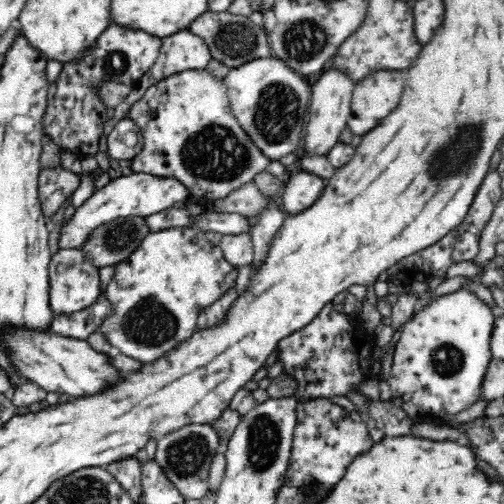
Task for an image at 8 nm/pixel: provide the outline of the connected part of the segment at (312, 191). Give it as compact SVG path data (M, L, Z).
M302 170L295 176L287 176L280 195L282 209L288 215L295 215L310 208L322 194L326 180Z

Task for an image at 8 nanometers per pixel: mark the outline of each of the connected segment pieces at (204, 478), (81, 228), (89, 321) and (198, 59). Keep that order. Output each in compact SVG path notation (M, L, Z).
M189 424L156 441L155 461L182 494L184 501L201 500L210 493L208 470L212 459L216 454L220 454L225 443L212 425Z
M134 172L129 175L114 175L107 185L100 190L95 190L91 197L75 210L71 220L61 230L59 248L80 249L80 246L86 242L88 234L96 226L112 222L116 218L146 217L174 207L176 202L186 205L190 201L192 200L188 188L178 179Z
M101 293L94 304L78 312L55 316L51 321L50 330L55 335L86 341L86 338L92 335L111 313L110 301L106 298L105 293Z
M183 29L161 40L156 63L148 72L152 83L191 69L205 70L212 60L208 46L197 34Z

